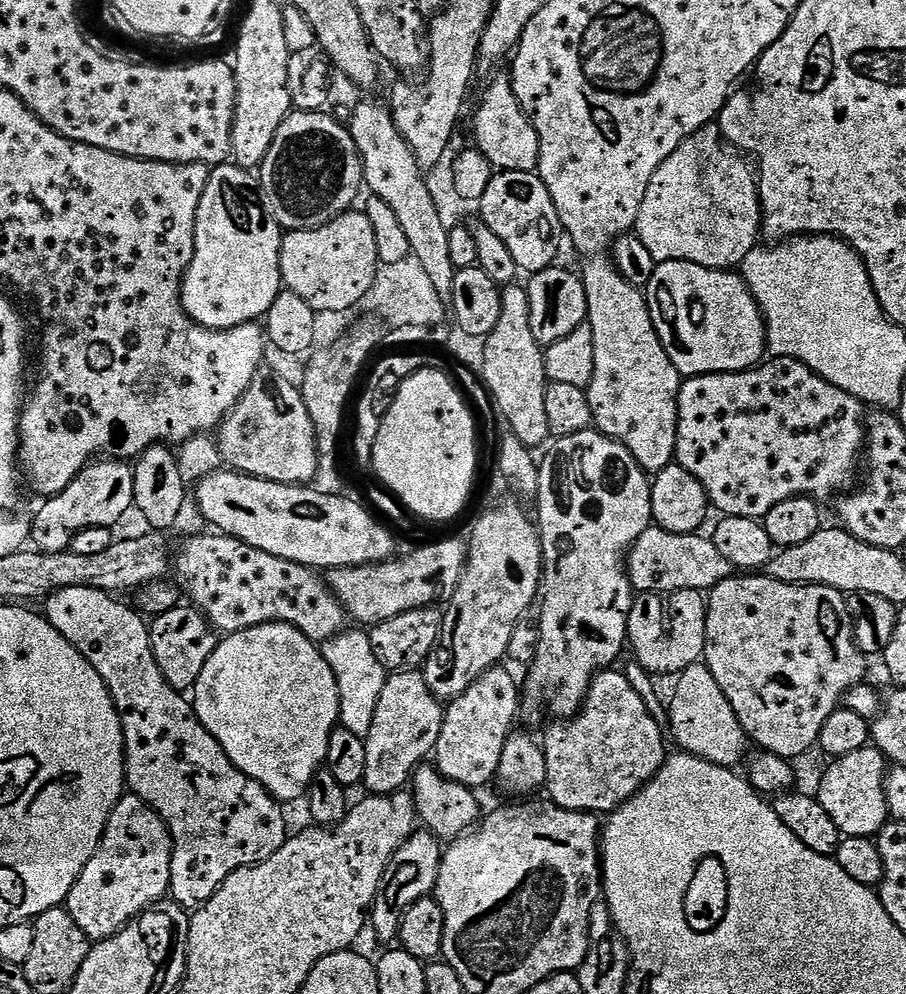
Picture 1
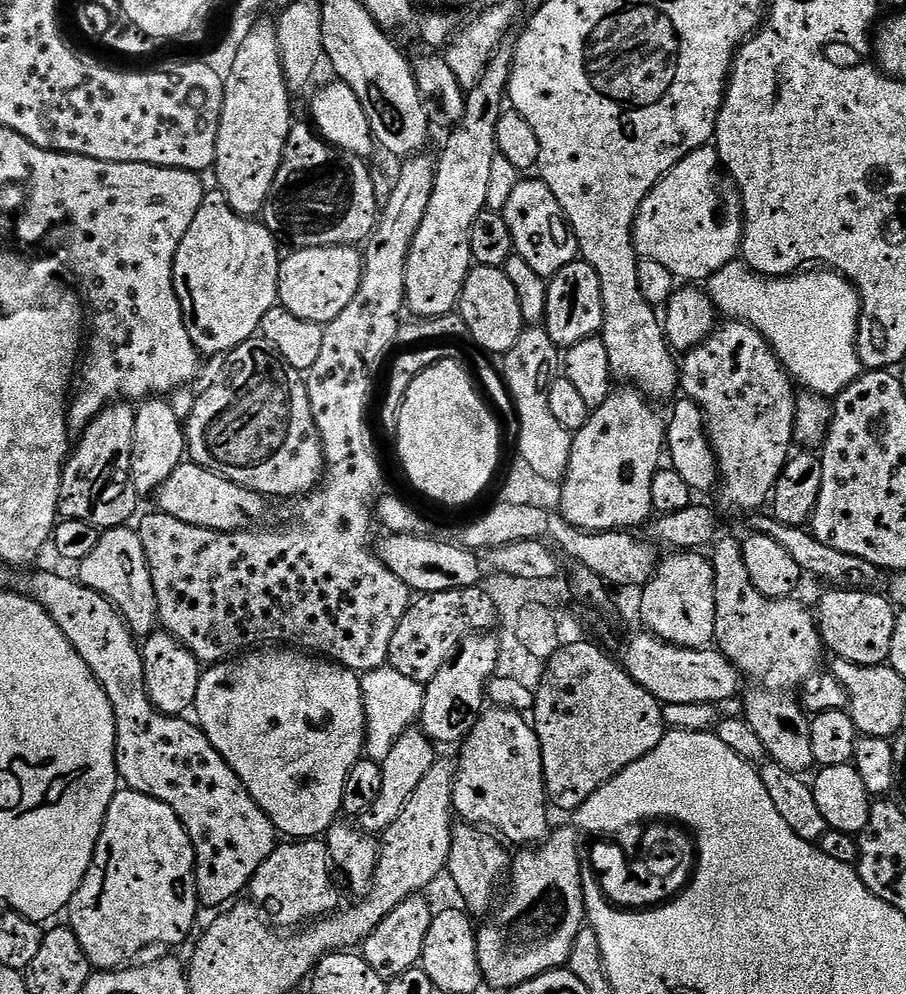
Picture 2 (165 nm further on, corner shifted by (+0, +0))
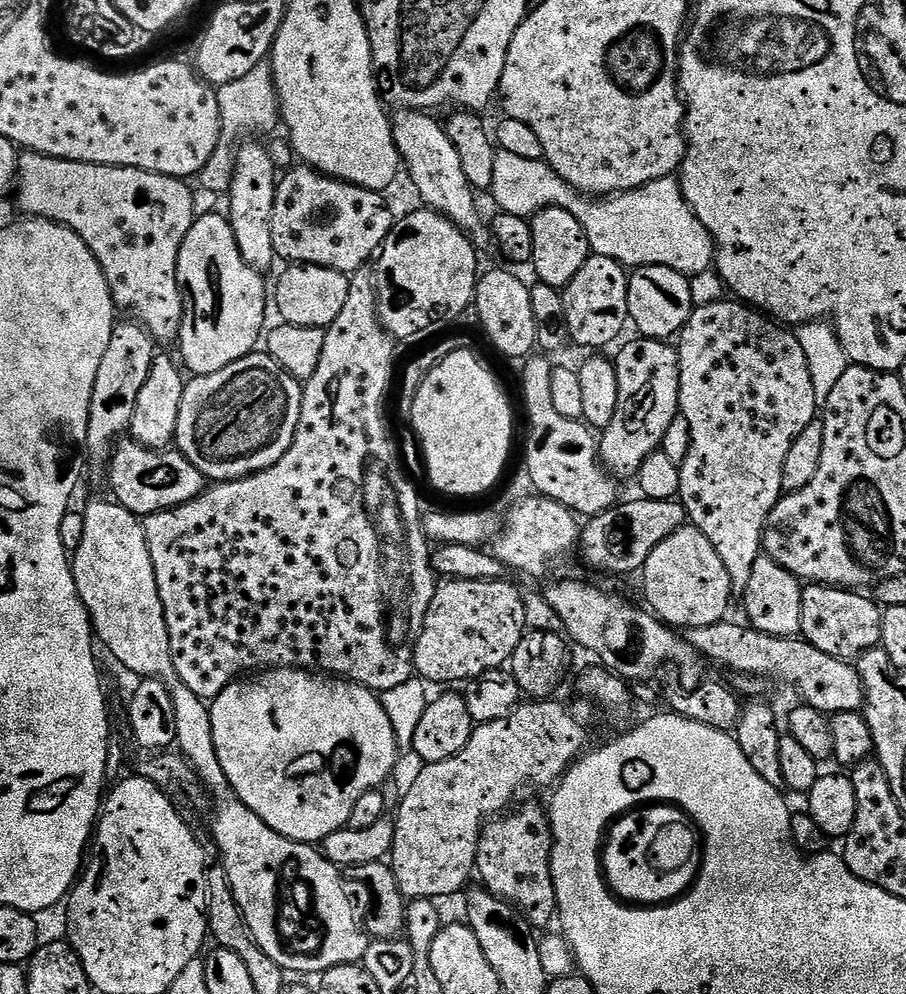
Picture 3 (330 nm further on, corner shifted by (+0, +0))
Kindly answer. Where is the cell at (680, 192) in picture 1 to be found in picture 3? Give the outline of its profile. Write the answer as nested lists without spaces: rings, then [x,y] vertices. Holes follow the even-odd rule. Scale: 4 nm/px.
[[[497,151],[490,195],[496,199],[500,212],[509,212],[525,218],[535,216],[544,208],[570,210],[570,214],[578,218],[582,230],[586,230],[589,249],[602,258],[614,258],[614,262],[624,265],[629,270],[642,266],[670,266],[670,270],[678,270],[678,274],[691,278],[709,271],[716,259],[716,245],[712,235],[706,230],[706,226],[702,226],[702,222],[698,222],[698,218],[685,202],[679,179],[675,175],[658,178],[629,192],[617,192],[615,196],[589,198],[583,195],[579,188],[571,188],[544,160],[518,158],[509,152]]]

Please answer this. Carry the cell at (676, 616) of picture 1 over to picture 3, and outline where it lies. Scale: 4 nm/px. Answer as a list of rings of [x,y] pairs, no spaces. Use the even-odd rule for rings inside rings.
[[[679,528],[666,542],[654,546],[654,554],[646,558],[642,569],[647,607],[658,619],[676,630],[714,626],[725,619],[728,603],[734,599],[730,574],[718,558],[718,550],[710,546],[710,538],[696,528]]]

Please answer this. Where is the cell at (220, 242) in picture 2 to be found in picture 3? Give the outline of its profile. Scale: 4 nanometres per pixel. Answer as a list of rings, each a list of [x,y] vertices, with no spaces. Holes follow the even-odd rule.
[[[197,215],[182,242],[182,250],[178,250],[176,277],[184,294],[184,317],[178,337],[183,367],[188,367],[192,376],[218,374],[218,370],[226,370],[226,366],[252,355],[265,331],[264,311],[270,308],[270,292],[264,289],[265,277],[242,258],[227,215]]]

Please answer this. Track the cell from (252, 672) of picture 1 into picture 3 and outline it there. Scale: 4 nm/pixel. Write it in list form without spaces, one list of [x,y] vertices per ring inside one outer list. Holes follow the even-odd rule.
[[[269,668],[263,674],[233,680],[230,686],[226,686],[226,690],[222,690],[222,694],[218,694],[216,699],[211,701],[210,711],[214,726],[214,750],[218,750],[218,762],[222,762],[222,770],[238,798],[246,802],[246,806],[250,806],[250,810],[254,810],[254,814],[258,814],[258,818],[266,822],[266,826],[303,844],[319,845],[327,836],[345,827],[350,816],[354,814],[354,804],[358,802],[358,798],[362,798],[362,794],[367,792],[383,789],[383,784],[391,778],[392,771],[396,768],[396,735],[394,726],[390,726],[390,718],[386,718],[380,696],[350,680],[302,668]]]

